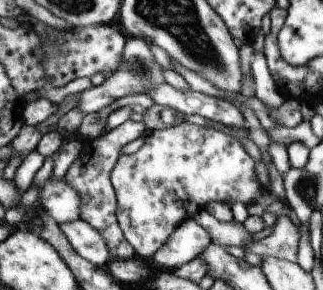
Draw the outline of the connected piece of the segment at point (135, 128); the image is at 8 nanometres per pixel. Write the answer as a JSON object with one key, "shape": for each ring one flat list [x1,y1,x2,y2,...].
{"shape":[[128,119,119,127,105,132,97,138,87,139,82,137,82,149,65,174,69,185,73,185,81,195,81,201,83,201,81,220,93,225,103,235,103,239,107,241,107,245,111,249,111,255,119,260,131,259,136,253,134,248,127,243,122,227,118,222,118,198,112,179,113,169,115,169,118,159,122,156,123,145,137,139,146,130,143,122,133,122]]}

